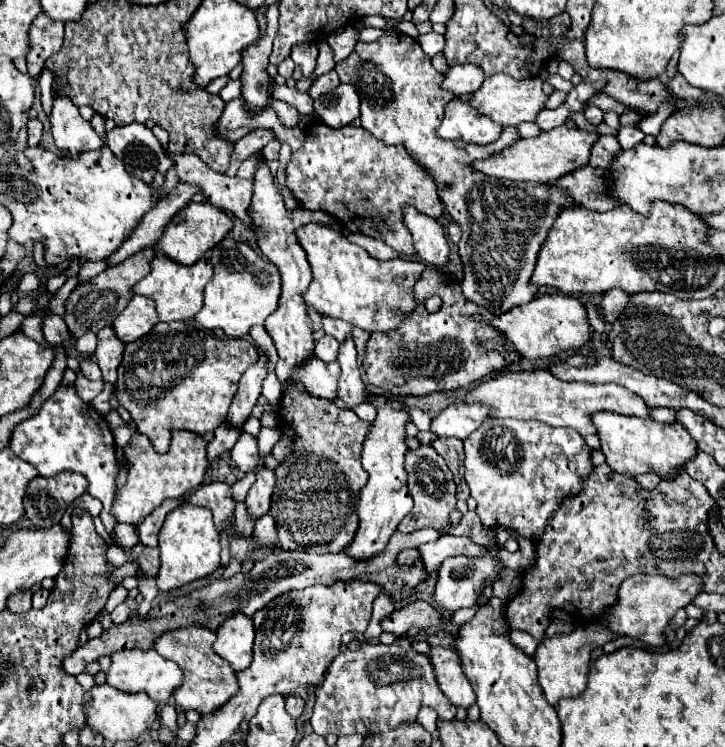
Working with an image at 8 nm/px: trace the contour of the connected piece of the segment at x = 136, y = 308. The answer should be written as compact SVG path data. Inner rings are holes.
M133 295L129 305L115 319L113 331L123 343L131 343L131 341L143 337L145 333L149 333L157 321L159 321L159 317L155 311L155 303L147 297Z

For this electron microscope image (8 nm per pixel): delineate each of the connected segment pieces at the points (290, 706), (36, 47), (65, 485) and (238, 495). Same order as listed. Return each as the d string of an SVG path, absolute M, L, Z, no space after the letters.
M287 695L285 699L287 703L287 713L293 717L293 719L299 719L305 711L305 701L299 697L299 695Z
M39 13L29 29L29 53L27 53L27 71L31 77L37 77L49 55L59 51L63 45L63 23L49 19L45 13Z
M63 471L57 477L45 481L45 477L37 475L23 497L27 519L39 527L51 527L61 521L69 503L73 503L87 489L87 479L73 471Z
M255 471L253 473L247 473L243 479L235 481L235 485L233 485L233 499L241 503L247 497L247 491L251 489L253 483L255 483Z

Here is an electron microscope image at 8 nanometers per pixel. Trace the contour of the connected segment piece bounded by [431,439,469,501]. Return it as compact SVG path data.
M435 439L433 449L445 459L447 467L451 469L455 483L457 483L457 499L469 499L469 487L463 479L463 441L459 439Z

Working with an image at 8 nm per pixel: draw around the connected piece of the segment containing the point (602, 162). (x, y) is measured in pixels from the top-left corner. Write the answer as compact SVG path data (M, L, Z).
M601 135L595 143L595 147L591 149L591 159L589 165L591 167L611 167L611 159L613 155L619 151L619 143L615 137L611 135Z

